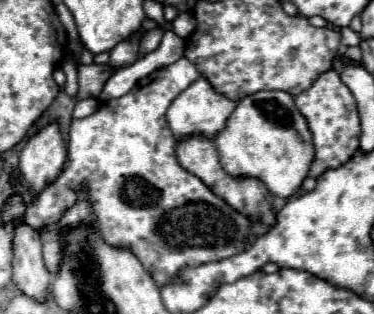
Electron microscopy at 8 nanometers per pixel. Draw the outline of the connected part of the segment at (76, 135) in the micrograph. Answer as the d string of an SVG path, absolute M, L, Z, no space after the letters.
M179 58L177 62L165 68L159 68L151 72L149 76L145 76L143 80L139 80L133 92L121 98L103 102L103 106L99 106L99 110L93 116L71 122L69 144L67 144L67 164L63 174L53 184L49 184L27 206L27 212L25 212L25 224L29 224L35 230L45 226L41 230L41 240L43 240L45 264L51 274L59 270L59 260L61 260L57 220L61 212L67 210L75 202L73 186L79 186L83 182L89 184L89 200L97 216L95 226L103 232L103 238L109 244L131 248L159 288L175 282L175 276L185 268L217 262L217 260L243 252L245 246L241 246L241 242L249 236L249 228L251 228L249 218L233 210L223 198L213 196L213 192L197 176L181 168L175 156L177 140L165 120L167 108L171 106L175 96L181 94L197 78L199 78L199 72L195 64L191 64L187 58Z

